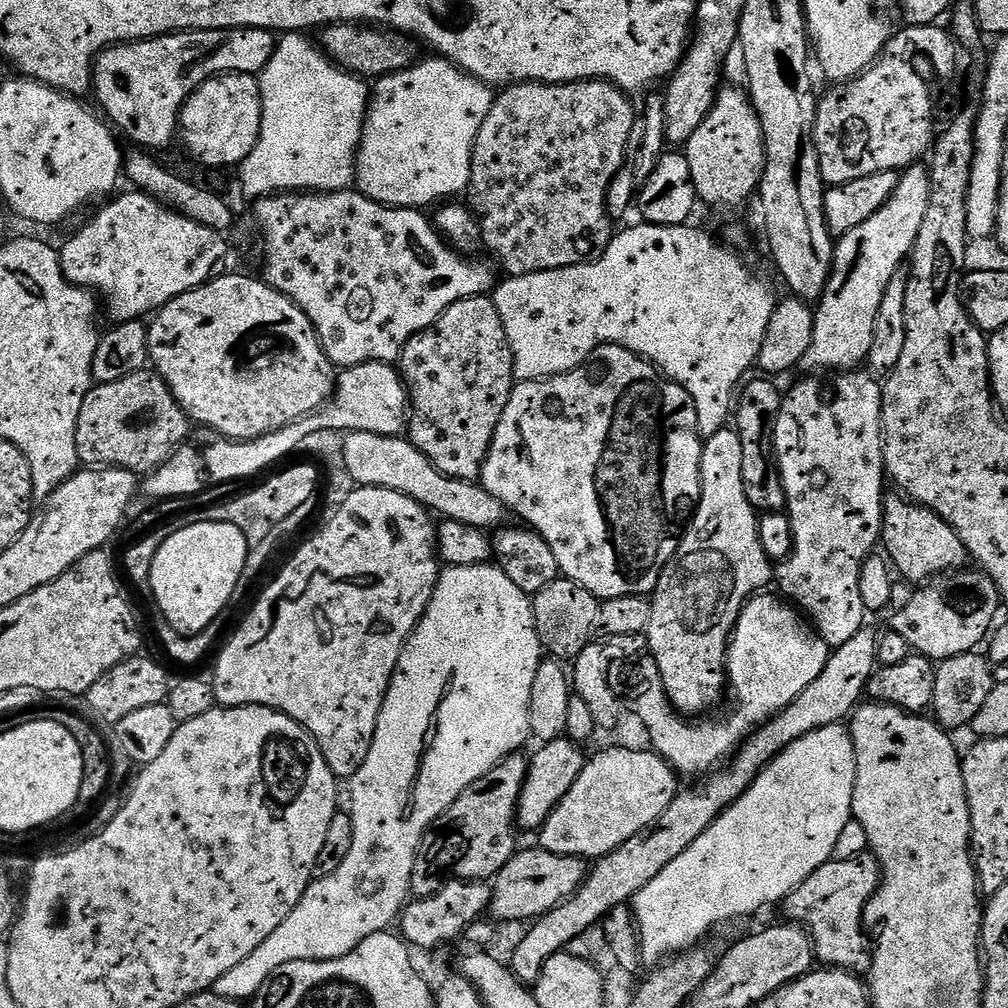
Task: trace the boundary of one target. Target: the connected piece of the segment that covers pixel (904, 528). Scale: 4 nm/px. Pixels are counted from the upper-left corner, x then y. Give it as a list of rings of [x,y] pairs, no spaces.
[[[885,495],[882,533],[882,548],[885,548],[883,551],[891,567],[899,575],[901,572],[904,575],[901,577],[908,582],[927,582],[934,576],[963,569],[967,565],[964,563],[969,563],[970,557],[956,531],[941,516],[924,505],[914,504],[903,495],[895,495]]]

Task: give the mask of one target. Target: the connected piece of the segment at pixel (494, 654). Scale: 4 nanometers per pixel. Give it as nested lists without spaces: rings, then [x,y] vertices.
[[[489,562],[474,566],[445,567],[441,571],[434,594],[430,598],[418,626],[409,634],[408,641],[405,642],[402,654],[398,658],[398,666],[394,670],[388,693],[382,702],[382,710],[378,714],[378,726],[374,730],[374,742],[370,746],[370,754],[366,754],[366,762],[362,762],[362,770],[358,770],[358,774],[351,777],[350,780],[350,784],[352,784],[350,815],[354,822],[354,843],[350,845],[349,856],[343,860],[342,866],[338,866],[338,870],[334,870],[334,874],[326,874],[313,879],[312,883],[308,885],[306,894],[302,894],[298,906],[294,906],[294,910],[290,910],[286,922],[282,922],[282,926],[278,926],[278,930],[274,930],[274,934],[270,934],[270,938],[266,938],[266,942],[262,942],[262,946],[258,946],[258,950],[254,950],[254,954],[250,954],[250,958],[238,962],[238,966],[234,966],[234,970],[229,970],[228,973],[222,974],[222,978],[218,978],[214,989],[218,994],[231,1000],[251,1001],[259,994],[266,981],[282,966],[286,966],[286,962],[342,958],[346,954],[350,954],[366,938],[370,938],[370,934],[383,932],[389,926],[397,923],[400,913],[404,910],[404,905],[410,900],[414,862],[424,833],[428,831],[429,826],[443,812],[450,810],[450,806],[454,806],[454,802],[458,802],[458,798],[462,794],[462,790],[466,790],[466,786],[474,786],[474,782],[478,782],[478,778],[490,774],[490,770],[494,770],[494,766],[498,766],[498,762],[502,762],[508,756],[517,755],[523,749],[520,747],[526,742],[529,743],[530,689],[534,687],[534,674],[538,674],[541,659],[542,649],[529,593],[518,590],[518,586],[514,586],[514,582],[510,582],[510,578],[506,578],[506,574],[499,566]]]

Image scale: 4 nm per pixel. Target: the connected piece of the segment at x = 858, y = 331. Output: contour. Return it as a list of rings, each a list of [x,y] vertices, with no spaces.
[[[923,163],[903,169],[899,178],[894,194],[890,194],[886,206],[882,206],[878,214],[866,218],[862,226],[835,241],[832,273],[814,308],[814,338],[804,355],[802,368],[808,371],[805,373],[839,374],[859,369],[867,361],[882,294],[886,294],[886,286],[890,286],[896,271],[911,257],[918,230],[922,230],[922,218],[926,218],[926,206],[930,206],[932,178]]]

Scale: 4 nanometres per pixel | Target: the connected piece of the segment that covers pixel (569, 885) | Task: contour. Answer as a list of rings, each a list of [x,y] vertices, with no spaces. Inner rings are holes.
[[[539,846],[528,848],[525,852],[524,849],[517,851],[491,881],[491,919],[496,922],[501,922],[500,920],[532,922],[545,916],[551,908],[556,908],[564,900],[569,900],[579,890],[588,870],[589,865],[578,856],[559,856]]]

